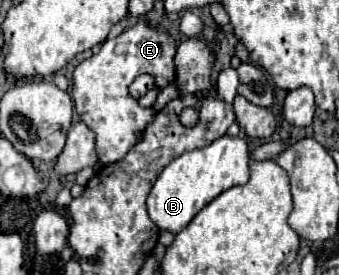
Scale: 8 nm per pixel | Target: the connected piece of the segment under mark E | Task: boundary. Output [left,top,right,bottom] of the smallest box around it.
[72,22,176,166]

